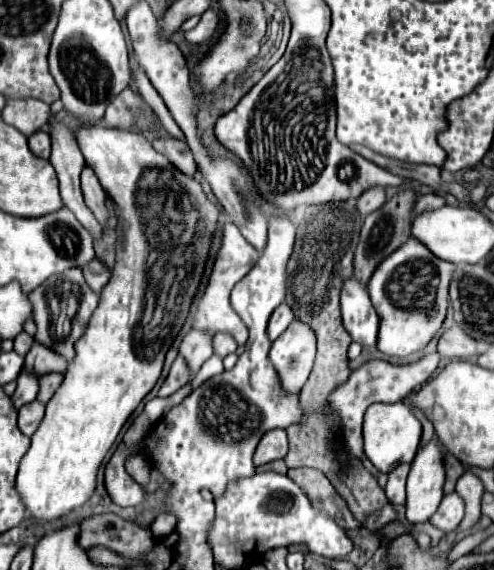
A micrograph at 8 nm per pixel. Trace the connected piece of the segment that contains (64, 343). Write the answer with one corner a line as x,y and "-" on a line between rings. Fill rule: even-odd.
70,267
62,273
52,275
50,279
46,279
46,283
42,283
34,291
30,291
28,297
34,305
34,321
38,325
38,331
36,331
34,339
44,343
46,347
52,347
54,351
62,353
68,361
72,361
74,359
74,343
82,337
92,311
98,307
98,295
86,285
82,269
80,267
-
54,297
62,299
58,313
52,311
50,301
48,301
48,299
54,299
-
54,315
58,315
58,317
54,317

